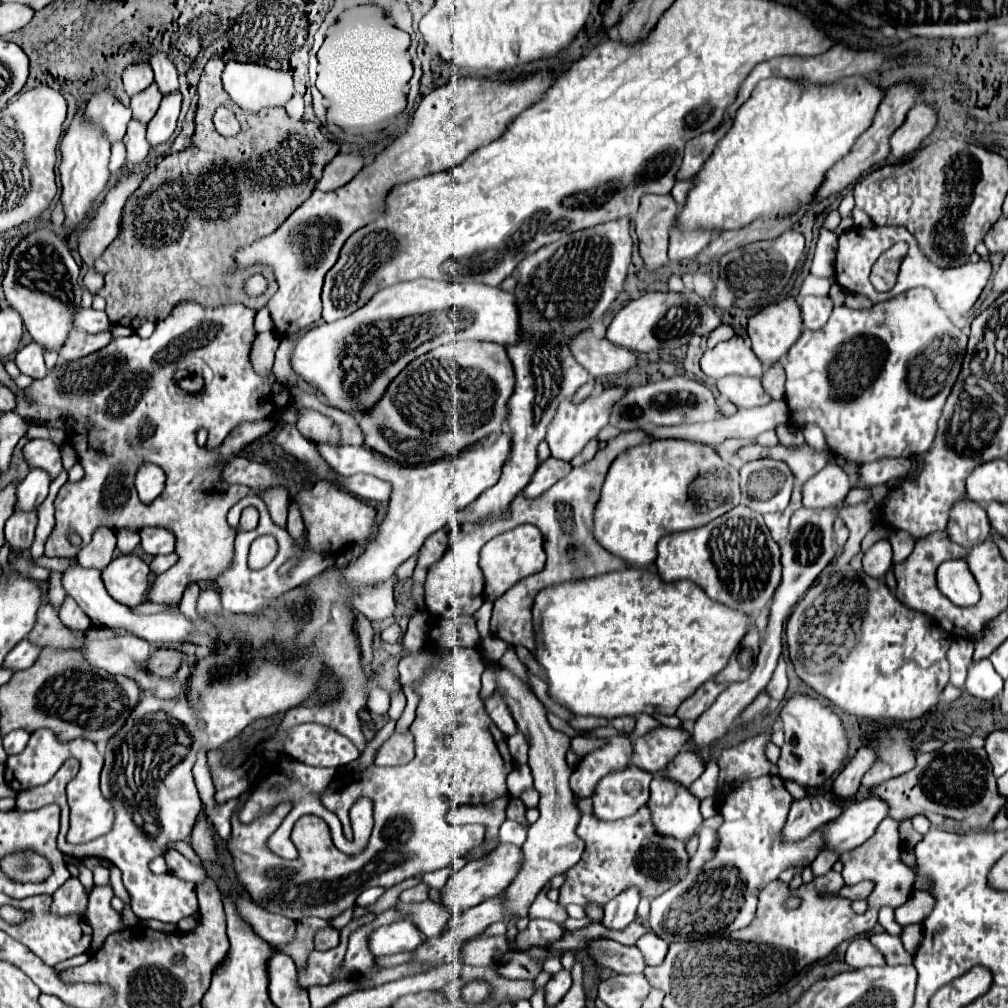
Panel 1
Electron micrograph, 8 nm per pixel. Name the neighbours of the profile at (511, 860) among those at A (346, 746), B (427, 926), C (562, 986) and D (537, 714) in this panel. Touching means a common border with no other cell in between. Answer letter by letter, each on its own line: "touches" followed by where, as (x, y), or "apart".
A: apart
B: touches (448, 908)
C: apart
D: touches (519, 872)

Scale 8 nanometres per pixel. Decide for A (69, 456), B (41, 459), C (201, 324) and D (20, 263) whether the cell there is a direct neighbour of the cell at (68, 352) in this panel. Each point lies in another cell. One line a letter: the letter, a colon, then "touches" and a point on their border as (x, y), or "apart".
A: apart
B: apart
C: touches (88, 355)
D: touches (66, 339)

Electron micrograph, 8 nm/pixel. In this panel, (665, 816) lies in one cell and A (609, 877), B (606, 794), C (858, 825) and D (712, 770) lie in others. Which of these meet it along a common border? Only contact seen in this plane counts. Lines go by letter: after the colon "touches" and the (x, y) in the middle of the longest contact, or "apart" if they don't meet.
A: touches (660, 831)
B: touches (649, 788)
C: apart
D: touches (693, 793)

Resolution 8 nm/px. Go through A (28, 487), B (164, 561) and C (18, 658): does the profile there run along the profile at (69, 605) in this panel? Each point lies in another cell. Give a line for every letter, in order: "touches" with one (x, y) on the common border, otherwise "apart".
A: apart
B: apart
C: apart

